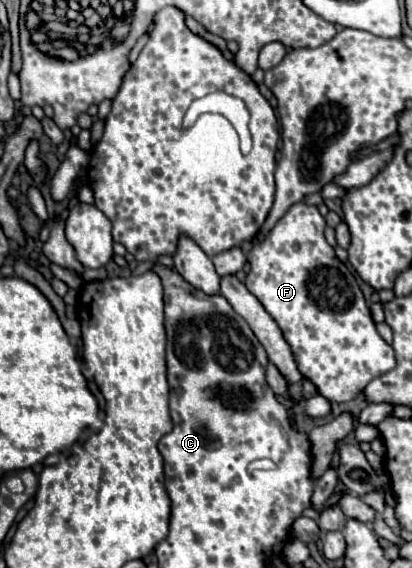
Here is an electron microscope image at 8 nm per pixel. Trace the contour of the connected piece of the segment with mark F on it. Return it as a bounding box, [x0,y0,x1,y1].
[245,204,395,402]

